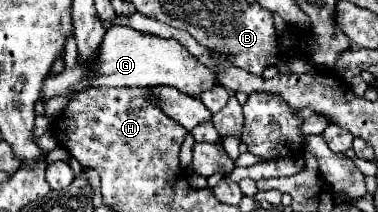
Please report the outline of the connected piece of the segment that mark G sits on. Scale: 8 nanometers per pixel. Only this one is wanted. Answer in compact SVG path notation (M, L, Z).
M110 27L98 47L98 55L96 55L96 63L76 63L76 67L68 69L64 67L58 75L48 75L42 83L42 91L40 91L40 99L48 101L52 97L58 95L74 95L80 93L84 89L92 89L92 87L140 87L140 85L168 85L174 87L186 95L198 97L202 91L210 89L216 85L216 73L208 67L204 67L194 55L190 55L178 41L174 39L164 39L164 37L156 37L152 33L140 33L136 29L130 27Z

